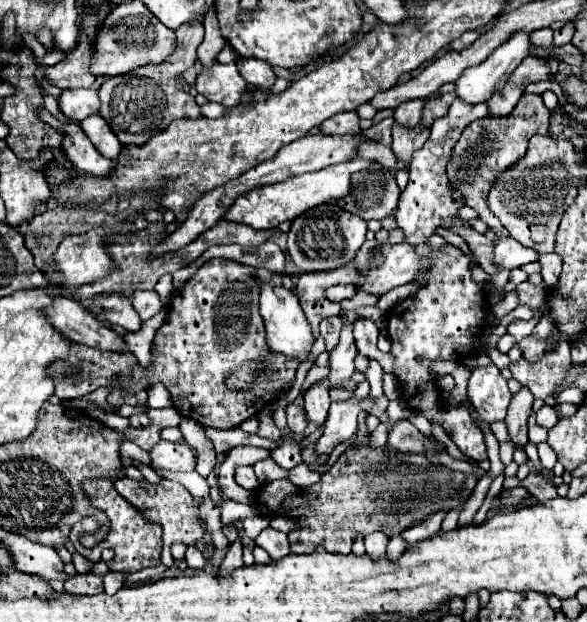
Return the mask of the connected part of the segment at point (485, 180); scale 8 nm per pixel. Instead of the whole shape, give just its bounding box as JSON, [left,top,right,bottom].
[446,95,550,227]

